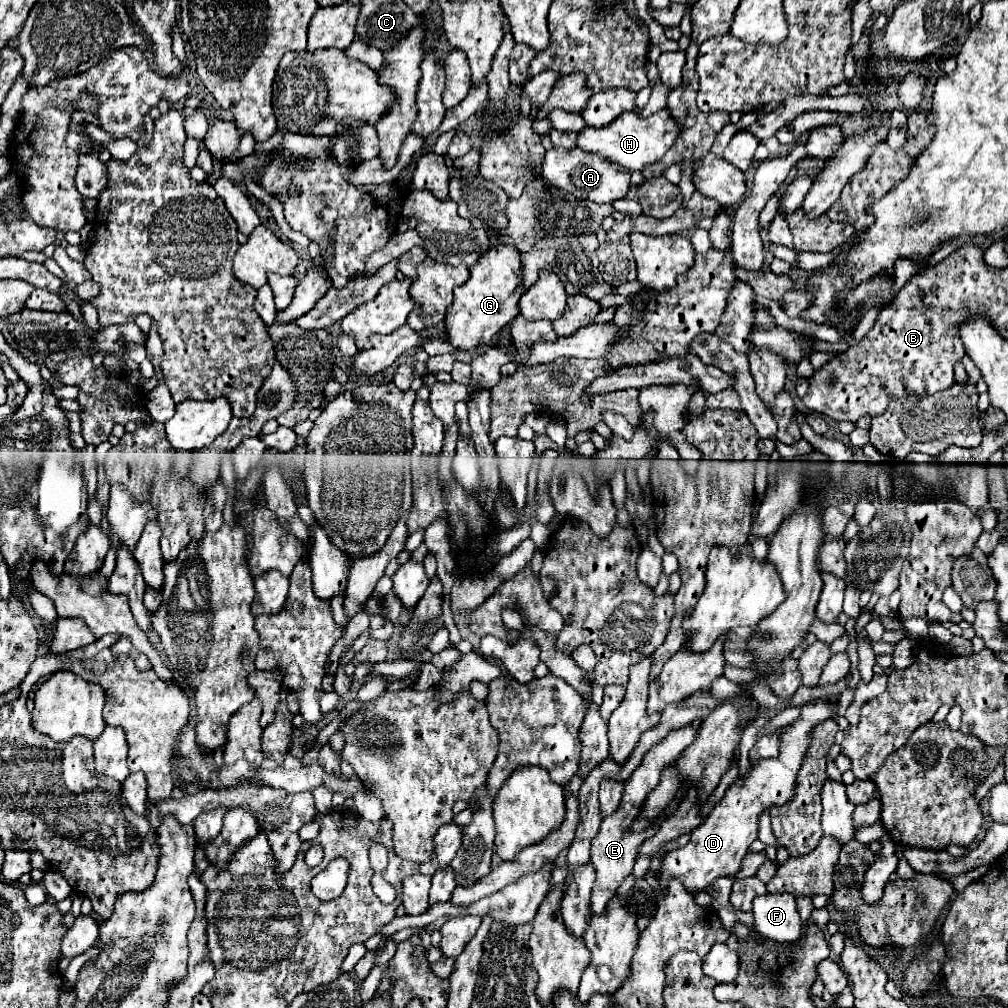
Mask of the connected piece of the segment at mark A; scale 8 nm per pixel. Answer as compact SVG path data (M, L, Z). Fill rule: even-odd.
M551 148L545 154L545 162L543 162L543 170L541 170L541 178L543 182L565 190L577 198L585 198L597 204L603 202L615 202L619 198L623 198L629 190L629 172L623 172L621 168L615 168L615 164L611 164L609 160L603 160L603 156L587 156L587 152L573 148Z

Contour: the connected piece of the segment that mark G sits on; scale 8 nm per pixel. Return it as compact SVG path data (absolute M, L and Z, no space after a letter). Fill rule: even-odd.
M495 246L471 268L467 284L455 288L453 304L447 308L445 332L447 342L455 350L471 350L489 344L491 338L519 314L517 302L523 294L523 274L521 274L521 254L515 246Z

